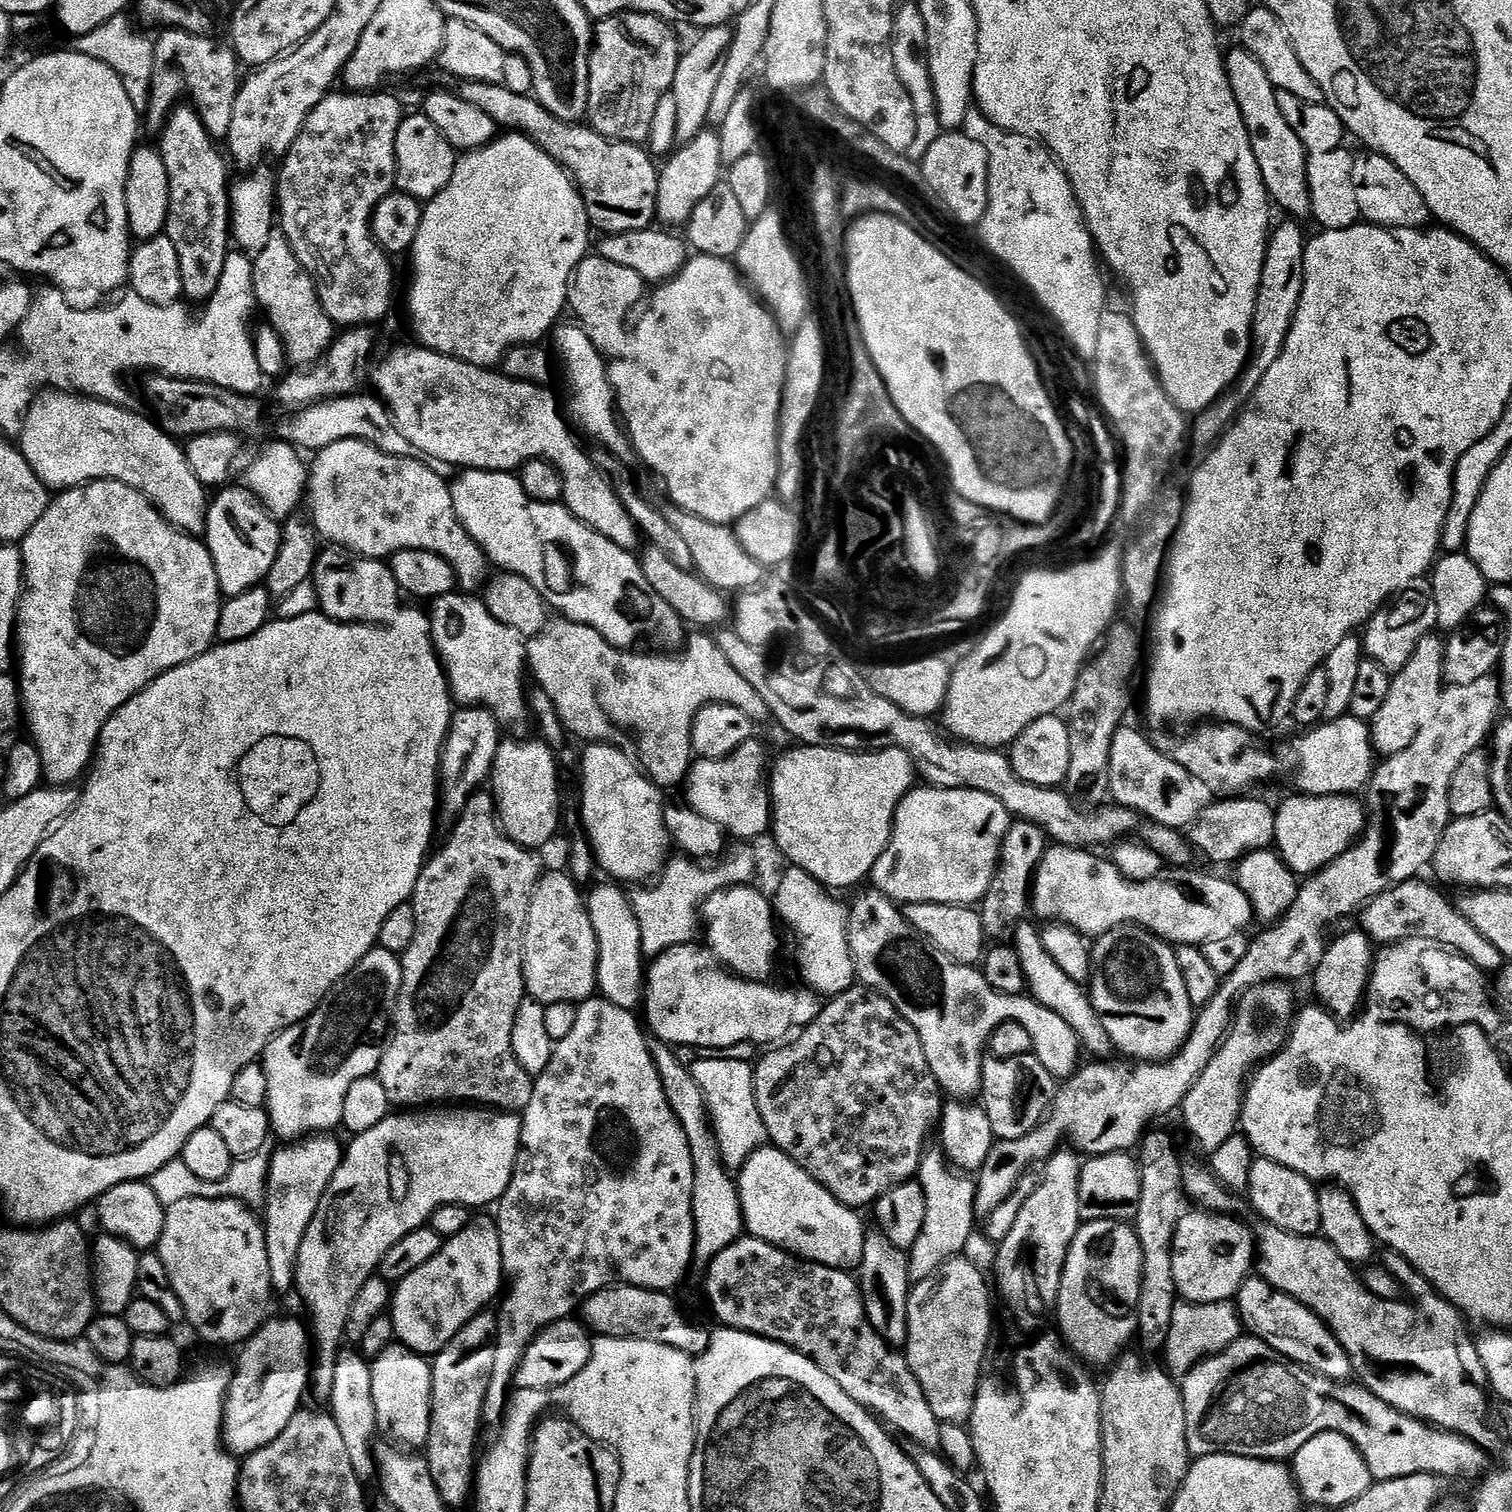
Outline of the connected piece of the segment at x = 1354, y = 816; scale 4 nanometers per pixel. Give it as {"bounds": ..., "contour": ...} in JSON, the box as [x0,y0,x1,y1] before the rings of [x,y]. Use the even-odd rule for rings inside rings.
{"bounds":[1275,794,1366,878],"contour":[[[1292,794],[1281,808],[1275,809],[1278,855],[1297,877],[1307,878],[1334,862],[1360,838],[1366,819],[1365,809],[1355,795],[1305,796]]]}

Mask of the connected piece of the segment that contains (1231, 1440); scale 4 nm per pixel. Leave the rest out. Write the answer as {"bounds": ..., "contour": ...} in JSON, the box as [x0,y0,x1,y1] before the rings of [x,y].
{"bounds":[1182,1335,1489,1481],"contour":[[[1245,1335],[1234,1341],[1224,1352],[1203,1359],[1182,1380],[1184,1409],[1186,1410],[1186,1442],[1193,1457],[1230,1454],[1255,1460],[1291,1461],[1310,1438],[1323,1432],[1337,1432],[1354,1444],[1362,1454],[1373,1481],[1394,1480],[1418,1474],[1449,1478],[1461,1476],[1475,1481],[1489,1471],[1489,1453],[1456,1432],[1444,1432],[1440,1428],[1416,1420],[1391,1408],[1369,1388],[1356,1382],[1327,1380],[1310,1372],[1301,1364],[1294,1364],[1279,1356],[1266,1342],[1255,1336]]]}

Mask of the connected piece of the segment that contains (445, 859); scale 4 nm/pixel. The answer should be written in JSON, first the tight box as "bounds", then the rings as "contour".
{"bounds":[378,790,542,1114],"contour":[[[488,790],[476,792],[466,802],[462,814],[457,816],[451,825],[452,833],[441,848],[440,853],[433,855],[420,871],[416,888],[412,892],[411,905],[416,919],[414,942],[402,954],[402,986],[396,999],[394,1027],[390,1039],[380,1053],[378,1079],[388,1095],[389,1105],[401,1104],[404,1110],[420,1110],[425,1106],[483,1106],[488,1110],[499,1110],[509,1114],[523,1113],[524,1107],[532,1097],[534,1078],[518,1062],[512,1045],[514,1034],[514,1018],[521,1004],[526,999],[524,990],[524,931],[526,930],[526,914],[530,910],[532,895],[542,875],[540,860],[535,851],[522,848],[510,837],[504,835],[500,821],[496,815],[496,802]]]}

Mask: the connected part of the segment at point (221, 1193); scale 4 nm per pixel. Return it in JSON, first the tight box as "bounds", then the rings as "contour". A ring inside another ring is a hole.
{"bounds":[150,1150,272,1206],"contour":[[[265,1150],[249,1156],[239,1157],[233,1163],[230,1174],[218,1182],[202,1182],[194,1174],[190,1174],[183,1158],[166,1162],[162,1170],[158,1170],[150,1178],[152,1190],[158,1202],[165,1206],[174,1202],[186,1202],[187,1199],[204,1198],[206,1200],[239,1200],[247,1206],[260,1206],[264,1203],[264,1194],[268,1191],[268,1171],[272,1165],[272,1152]]]}

